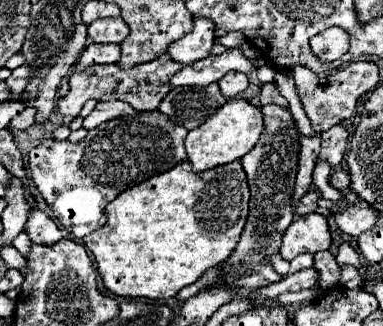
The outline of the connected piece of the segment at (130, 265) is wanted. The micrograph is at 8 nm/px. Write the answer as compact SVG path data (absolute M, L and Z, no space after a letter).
M181 161L173 169L153 175L117 195L117 199L105 207L107 223L99 231L83 237L83 243L93 253L103 285L111 293L121 297L169 299L197 281L209 267L215 267L229 257L245 227L249 211L247 203L249 187L241 161L225 163L203 173L193 173L191 163Z

